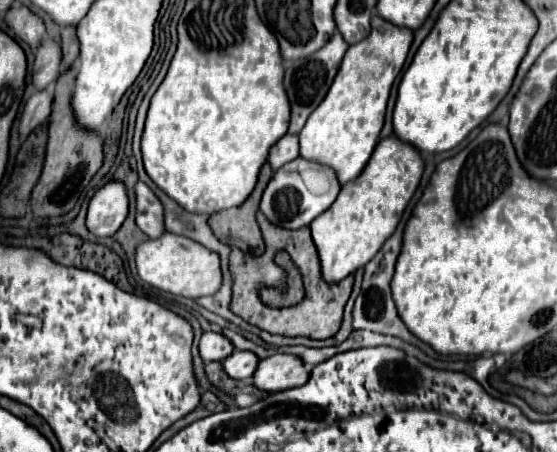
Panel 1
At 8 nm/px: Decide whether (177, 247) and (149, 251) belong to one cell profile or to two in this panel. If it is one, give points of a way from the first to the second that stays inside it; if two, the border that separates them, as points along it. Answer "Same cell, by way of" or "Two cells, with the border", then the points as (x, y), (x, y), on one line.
Same cell, by way of (163, 252)

